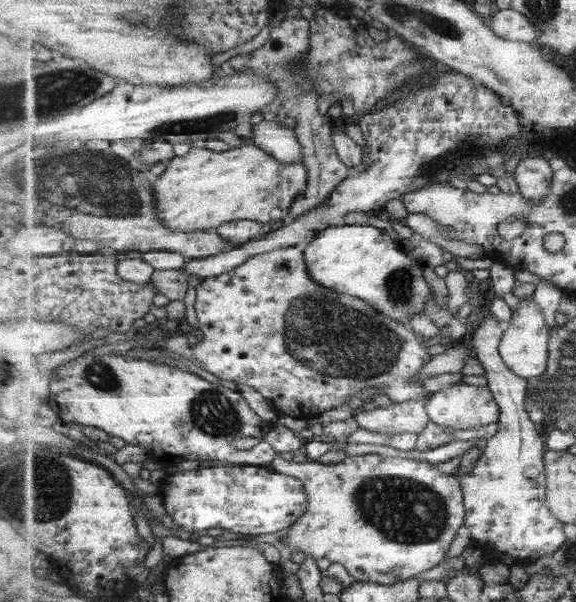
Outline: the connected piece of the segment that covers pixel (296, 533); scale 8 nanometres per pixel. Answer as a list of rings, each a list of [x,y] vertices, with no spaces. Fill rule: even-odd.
[[[366,453],[348,456],[336,465],[324,465],[319,460],[296,463],[288,456],[277,454],[270,467],[302,481],[309,494],[309,507],[304,517],[275,545],[279,550],[287,547],[314,558],[325,557],[330,562],[340,563],[354,581],[394,585],[434,569],[446,561],[452,539],[456,539],[458,529],[466,523],[461,482],[452,474],[441,473],[437,465],[428,461]]]

